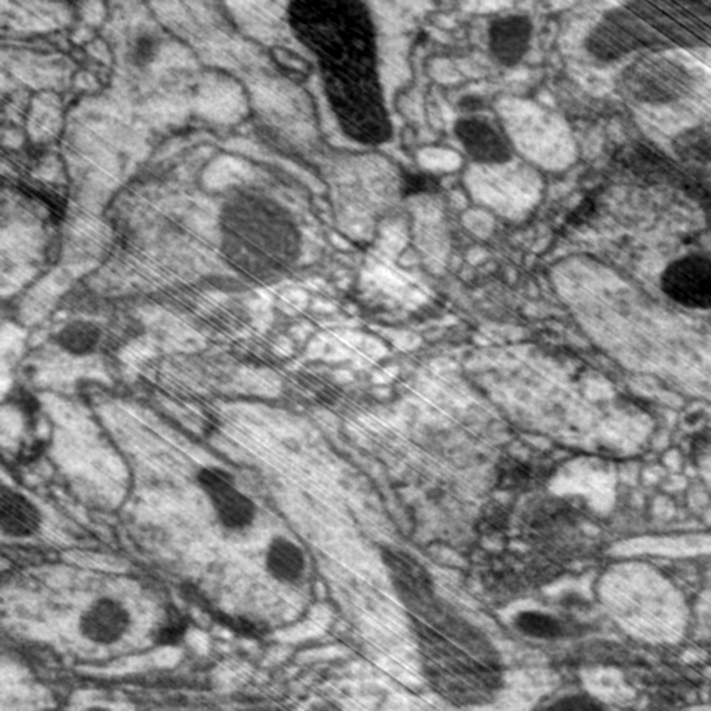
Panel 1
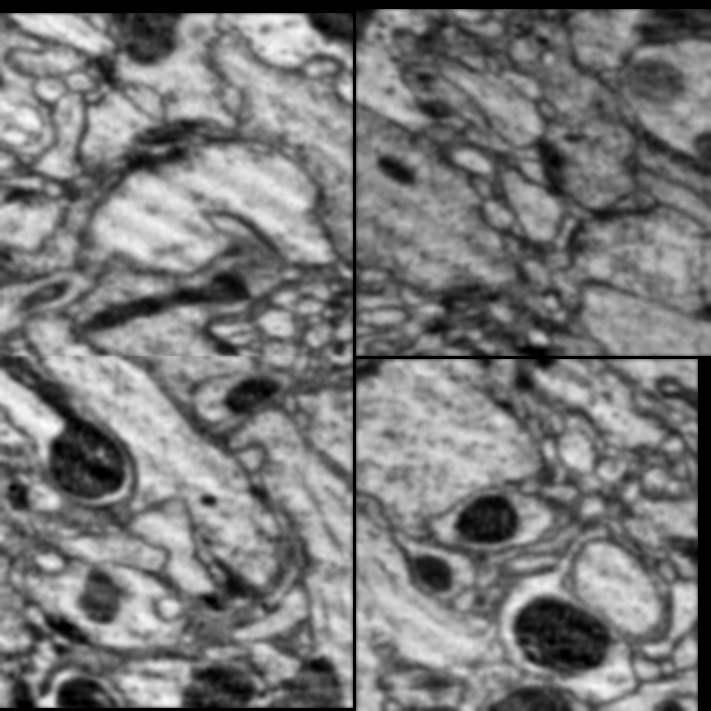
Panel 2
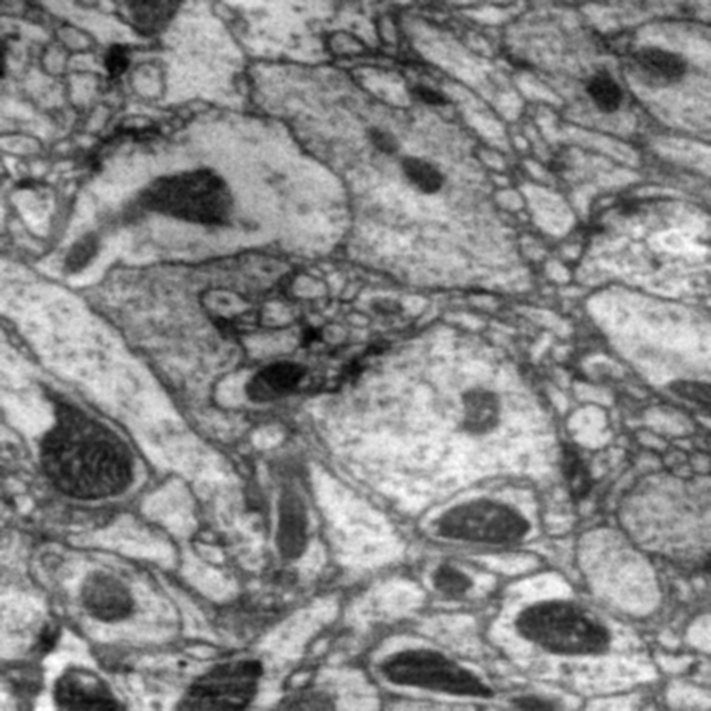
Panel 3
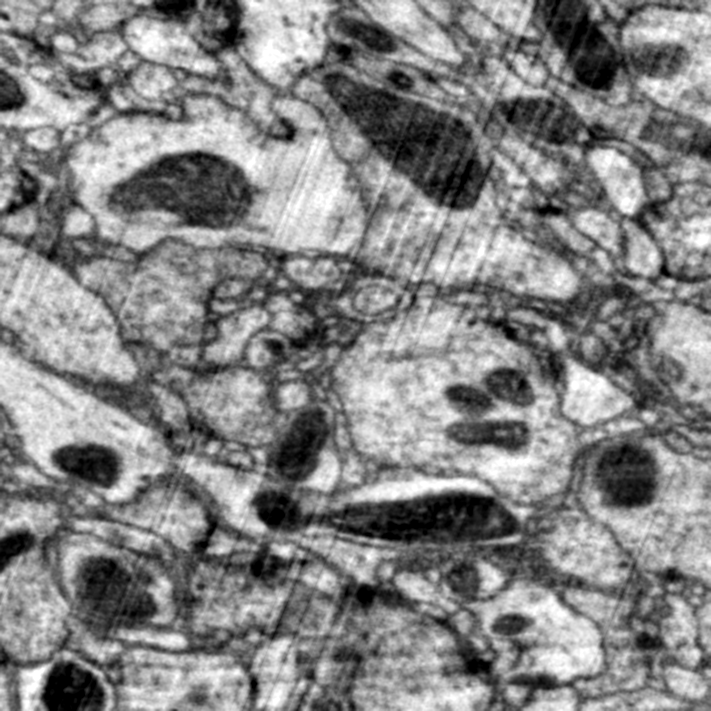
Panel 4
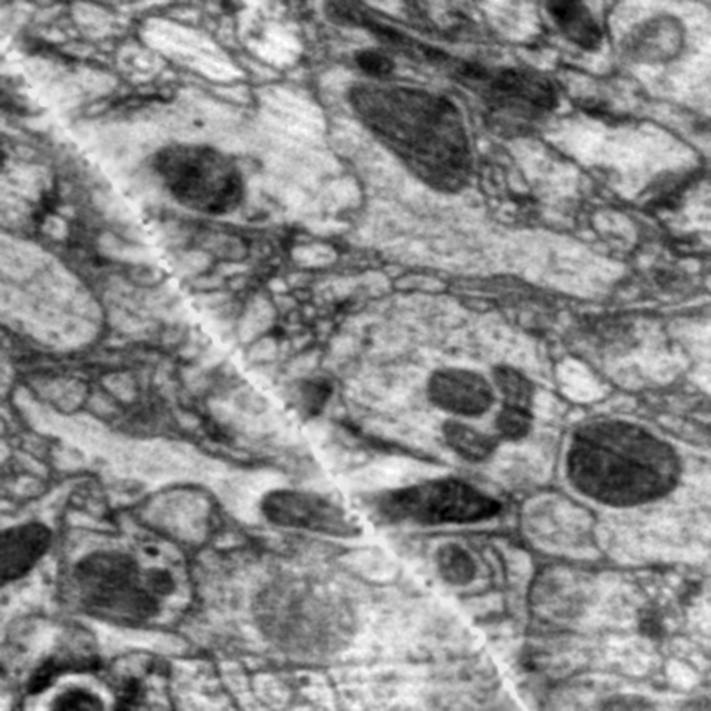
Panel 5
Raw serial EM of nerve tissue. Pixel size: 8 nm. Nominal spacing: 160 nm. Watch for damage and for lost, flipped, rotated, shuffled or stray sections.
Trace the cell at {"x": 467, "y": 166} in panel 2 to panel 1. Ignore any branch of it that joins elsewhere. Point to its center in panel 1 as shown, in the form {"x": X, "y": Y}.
{"x": 434, "y": 160}

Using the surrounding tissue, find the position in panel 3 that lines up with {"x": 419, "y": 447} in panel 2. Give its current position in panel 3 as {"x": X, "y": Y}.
{"x": 433, "y": 444}

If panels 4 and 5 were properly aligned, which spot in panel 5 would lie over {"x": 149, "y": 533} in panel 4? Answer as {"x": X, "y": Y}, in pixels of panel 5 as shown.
{"x": 156, "y": 543}

